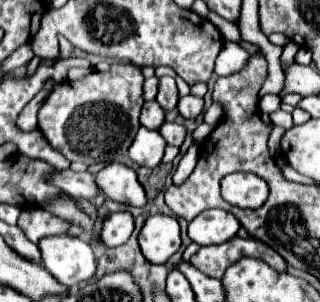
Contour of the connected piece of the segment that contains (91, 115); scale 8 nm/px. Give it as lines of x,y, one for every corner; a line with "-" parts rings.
115,63
105,73
91,73
79,81
63,81
43,103
39,111
39,129
45,139
61,151
69,161
81,161
85,165
93,163
111,163
119,155
127,153
129,145
133,143
135,131
139,129
139,111
143,105
143,75
141,69
131,63

